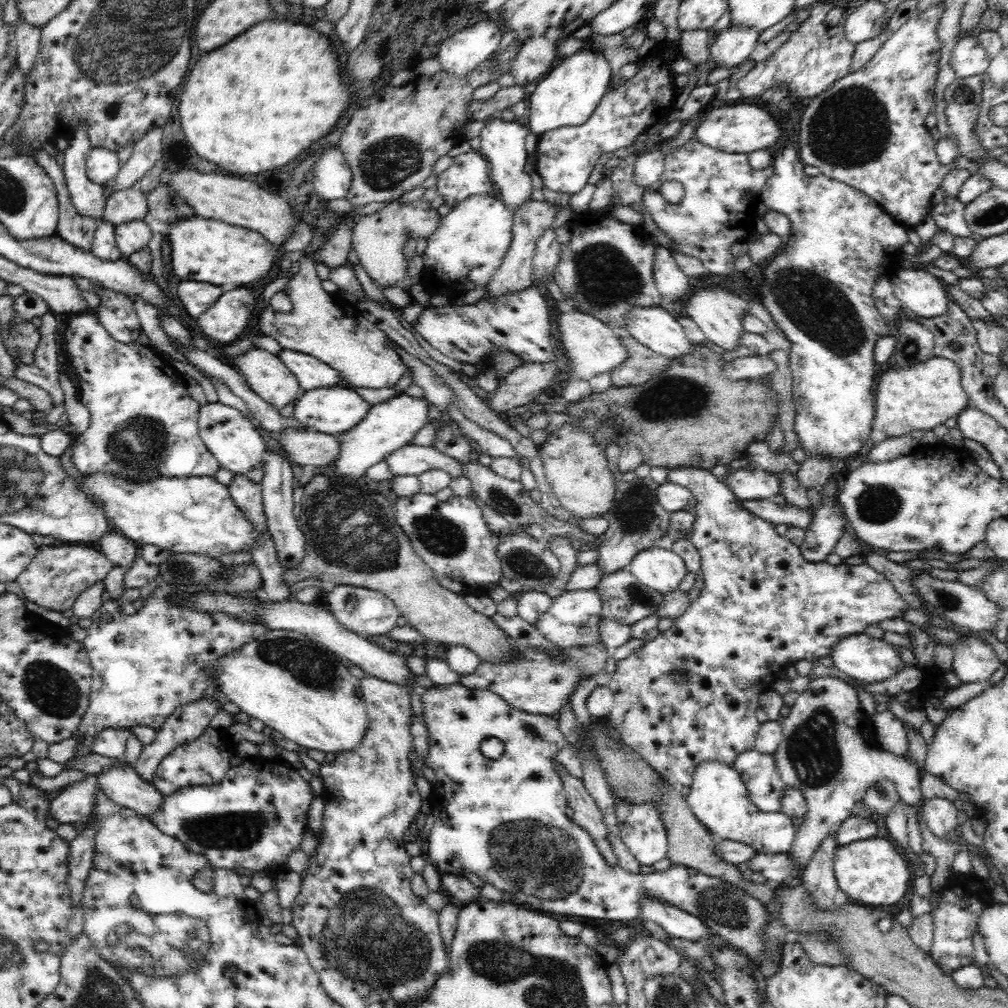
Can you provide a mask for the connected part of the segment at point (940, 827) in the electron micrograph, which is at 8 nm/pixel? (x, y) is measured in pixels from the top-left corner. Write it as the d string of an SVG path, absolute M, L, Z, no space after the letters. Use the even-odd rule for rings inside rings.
M943 798L927 799L923 805L923 817L928 830L940 838L945 839L954 830L959 829L956 823L956 809L953 801Z

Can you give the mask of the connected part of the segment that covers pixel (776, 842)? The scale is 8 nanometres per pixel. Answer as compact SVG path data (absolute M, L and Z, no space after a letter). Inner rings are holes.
M706 761L696 767L690 793L685 798L696 819L715 839L733 840L747 844L757 853L782 854L794 840L794 824L787 814L762 812L748 796L738 772L730 765Z

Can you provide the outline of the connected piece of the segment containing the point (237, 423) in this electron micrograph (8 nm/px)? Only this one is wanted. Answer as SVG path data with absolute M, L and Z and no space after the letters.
M220 401L200 404L197 423L204 444L218 460L219 465L224 466L230 473L247 475L253 466L264 462L264 441L256 431L256 424L252 420L244 419L236 408L224 405Z

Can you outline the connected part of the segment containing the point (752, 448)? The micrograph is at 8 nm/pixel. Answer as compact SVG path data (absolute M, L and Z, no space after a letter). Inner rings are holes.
M754 440L746 448L746 458L750 462L755 462L757 467L768 472L780 473L784 471L796 474L800 466L795 465L790 454L775 454L770 452L767 444L760 440Z

